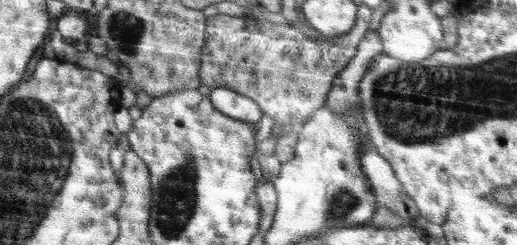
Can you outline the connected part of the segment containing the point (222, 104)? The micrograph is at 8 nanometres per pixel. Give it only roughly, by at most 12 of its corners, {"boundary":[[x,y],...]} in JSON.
{"boundary":[[227,88],[209,94],[223,115],[258,124],[262,111],[254,100]]}

